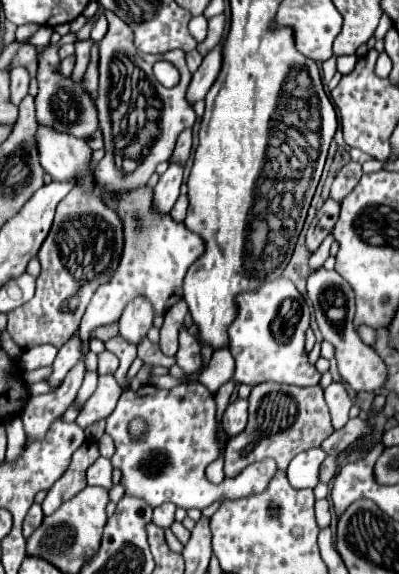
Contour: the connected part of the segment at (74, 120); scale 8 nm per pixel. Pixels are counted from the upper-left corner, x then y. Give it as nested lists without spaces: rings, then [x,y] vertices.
[[[59,43],[57,45],[47,45],[39,55],[37,55],[37,83],[39,83],[39,93],[35,97],[35,107],[37,107],[37,121],[39,123],[49,123],[55,129],[63,133],[71,133],[75,137],[89,137],[99,125],[97,125],[97,111],[89,95],[73,81],[65,81],[63,77],[57,75],[57,65],[59,65]]]

